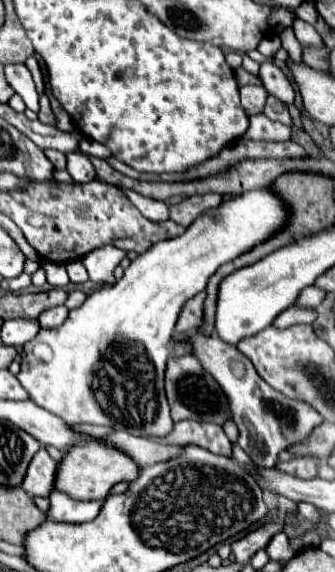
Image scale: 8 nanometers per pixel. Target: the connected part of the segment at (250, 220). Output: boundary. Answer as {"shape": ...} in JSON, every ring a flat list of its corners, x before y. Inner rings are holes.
{"shape":[[270,188,244,192,224,206,204,212,186,228,182,236,162,240,132,260,122,280,90,294,80,308,70,310,62,326,40,330,28,344,24,344,22,368,16,378,36,404,54,412,62,420,68,420,68,424,102,424,114,430,132,432,132,436,146,438,168,436,174,422,170,418,168,398,164,392,164,370,170,356,174,324,182,304,206,288,208,278,218,270,218,266,270,238,272,232,278,232,286,224,286,218,288,212,282,200]]}

